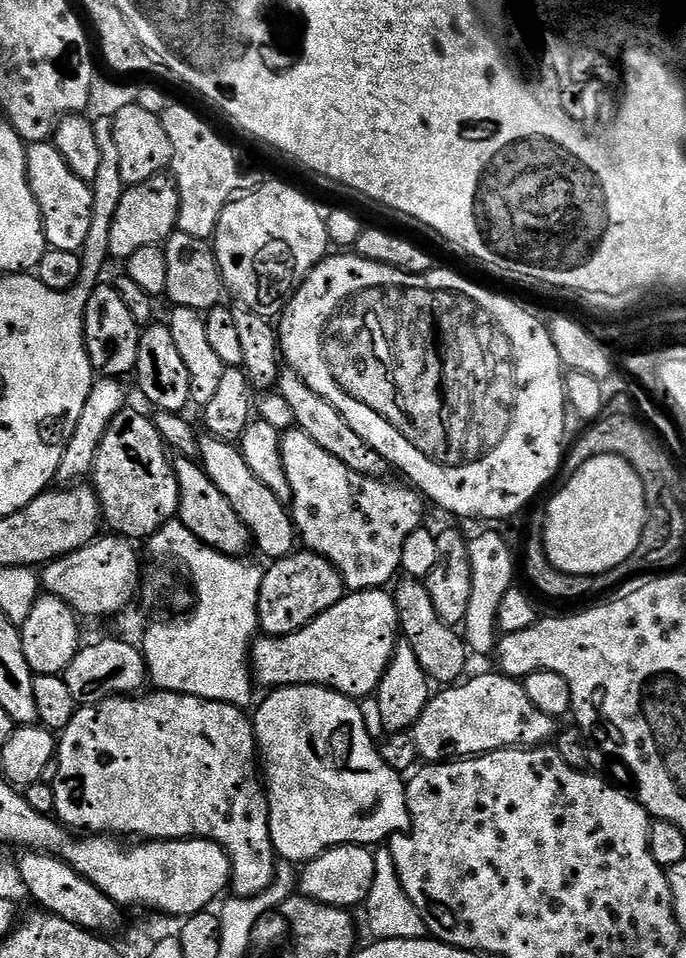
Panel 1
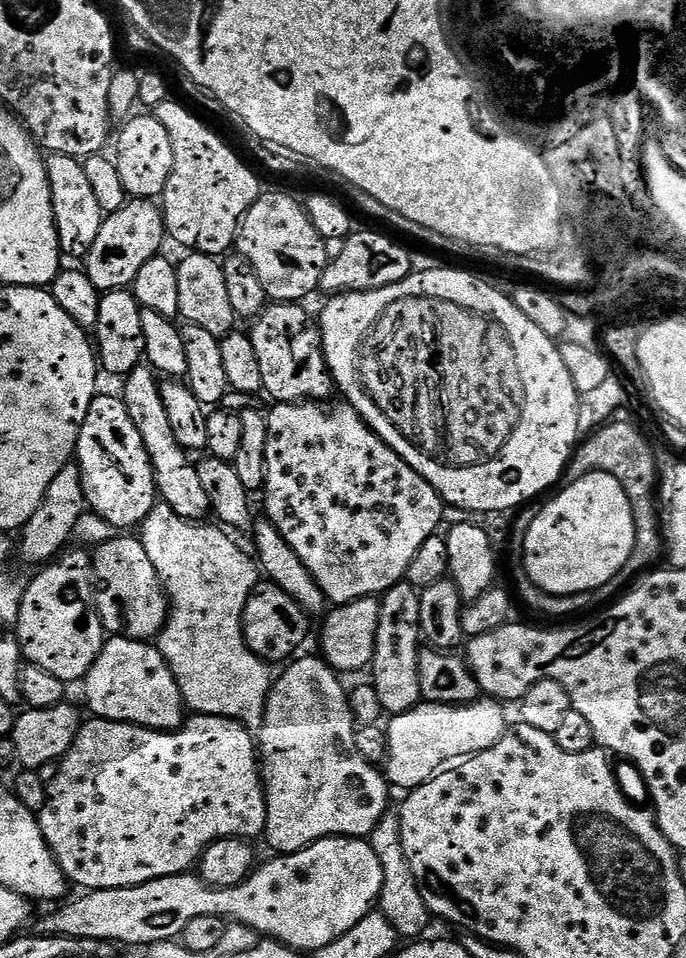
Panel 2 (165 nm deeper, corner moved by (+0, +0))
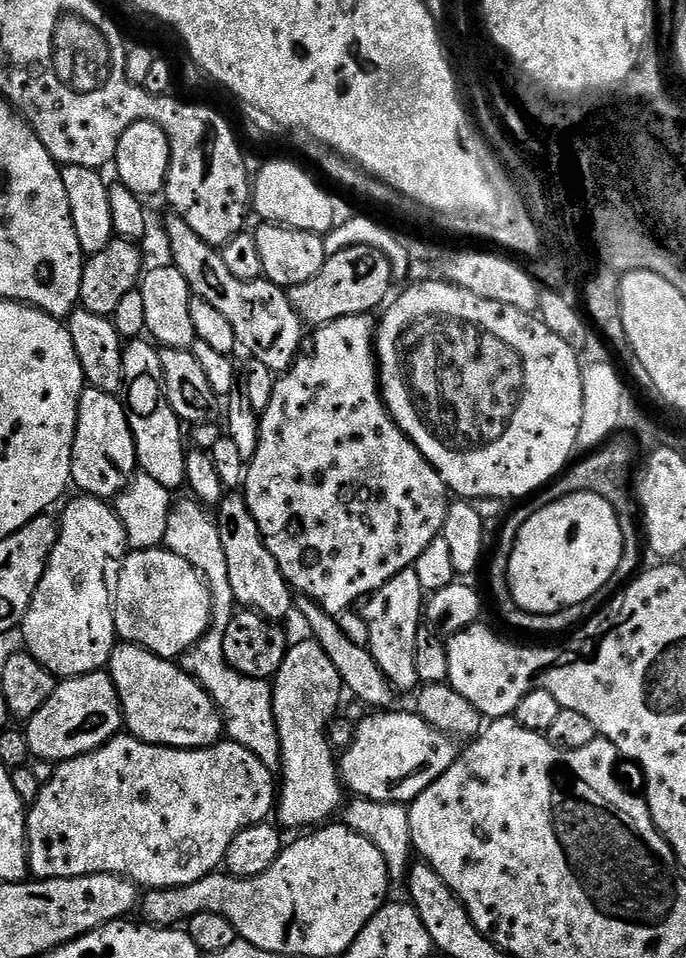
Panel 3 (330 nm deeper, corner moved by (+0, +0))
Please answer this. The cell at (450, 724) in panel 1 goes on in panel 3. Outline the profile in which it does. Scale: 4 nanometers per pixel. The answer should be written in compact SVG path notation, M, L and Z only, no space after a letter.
M380 710L356 724L356 737L339 757L338 767L349 789L361 800L408 804L416 800L456 761L457 741L434 730L415 711Z

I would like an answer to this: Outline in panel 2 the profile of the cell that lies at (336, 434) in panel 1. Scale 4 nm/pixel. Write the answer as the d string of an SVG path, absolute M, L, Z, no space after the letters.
M272 302L250 324L258 370L262 370L263 391L269 392L278 404L328 402L334 396L334 381L324 357L319 323L304 307L300 302Z

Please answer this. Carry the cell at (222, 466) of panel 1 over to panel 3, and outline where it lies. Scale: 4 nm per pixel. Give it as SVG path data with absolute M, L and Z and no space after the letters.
M300 596L294 604L295 611L300 612L302 619L308 623L311 639L316 641L318 646L322 646L322 650L326 650L326 658L330 658L330 662L334 662L334 670L338 670L341 685L345 689L348 688L361 700L364 704L369 704L369 709L384 710L389 707L388 704L394 697L394 689L388 683L386 674L382 674L382 670L378 666L378 662L374 662L372 653L367 647L350 642L350 638L346 638L346 634L342 634L342 626L337 617L331 616L326 610L322 610L322 606L318 606L318 602L314 602L308 596Z

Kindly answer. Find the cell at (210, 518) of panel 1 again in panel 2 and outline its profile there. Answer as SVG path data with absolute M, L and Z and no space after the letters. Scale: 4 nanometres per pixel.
M141 366L129 372L123 384L122 399L126 410L130 410L130 418L134 418L134 426L138 426L138 434L142 434L142 442L146 442L159 499L168 504L174 514L187 520L203 521L212 511L210 498L206 498L206 490L202 490L195 463L190 459L189 453L178 446L178 438L174 438L170 417L167 416L166 405L162 402L161 381L157 373L151 367Z

